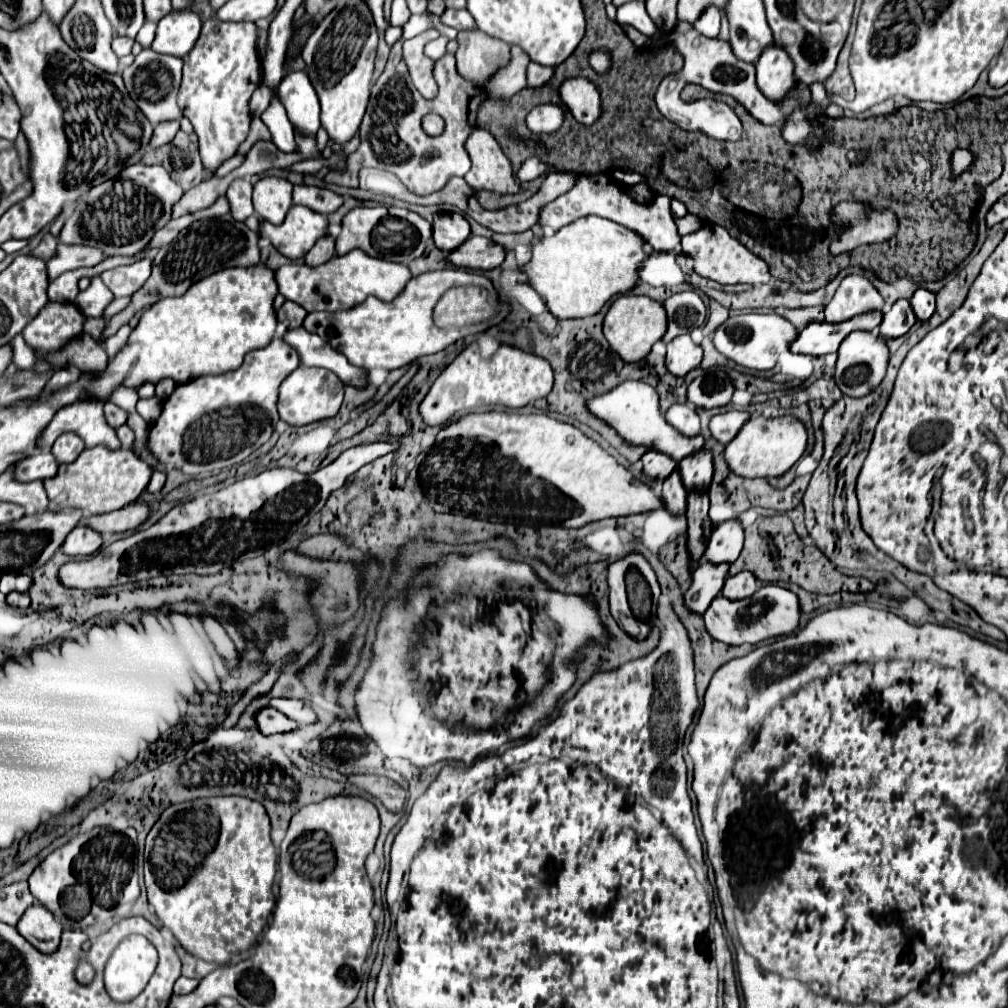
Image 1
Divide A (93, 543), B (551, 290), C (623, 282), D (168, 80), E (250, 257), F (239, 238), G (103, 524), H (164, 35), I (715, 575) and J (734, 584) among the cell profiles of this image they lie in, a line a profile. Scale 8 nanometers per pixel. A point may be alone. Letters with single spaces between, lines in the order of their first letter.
A
B C
D
E F
G
H
I
J

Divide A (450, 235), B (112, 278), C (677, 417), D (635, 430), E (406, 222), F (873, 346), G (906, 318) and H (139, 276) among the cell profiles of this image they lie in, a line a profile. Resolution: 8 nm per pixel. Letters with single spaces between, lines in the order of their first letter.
A
B H
C
D
E
F
G

